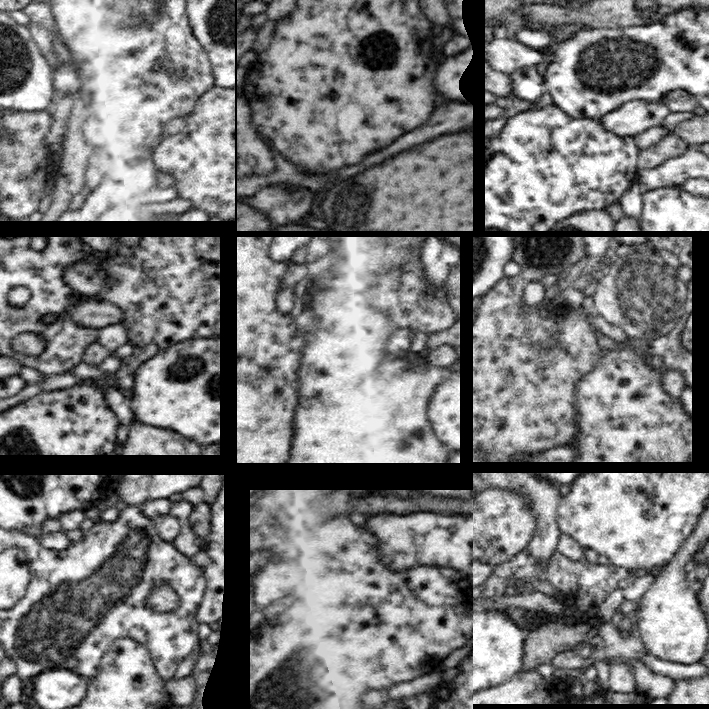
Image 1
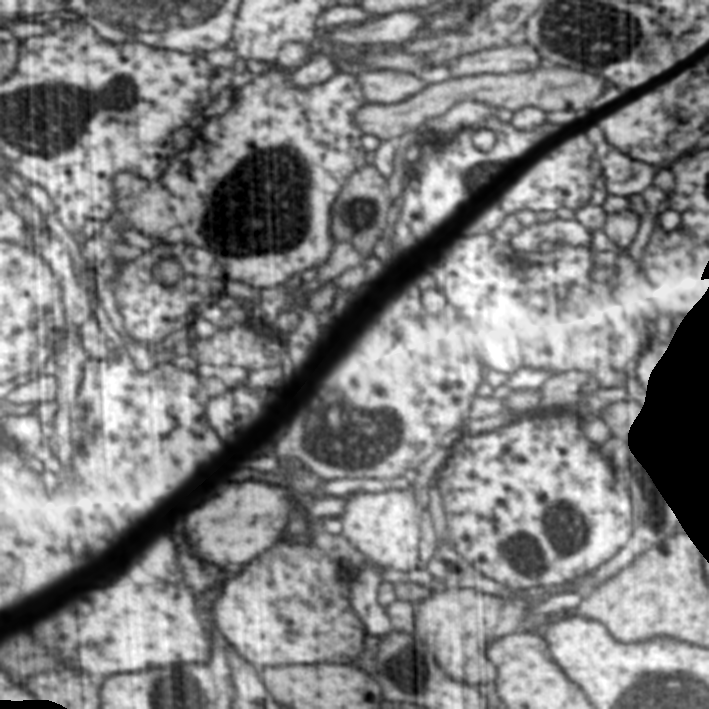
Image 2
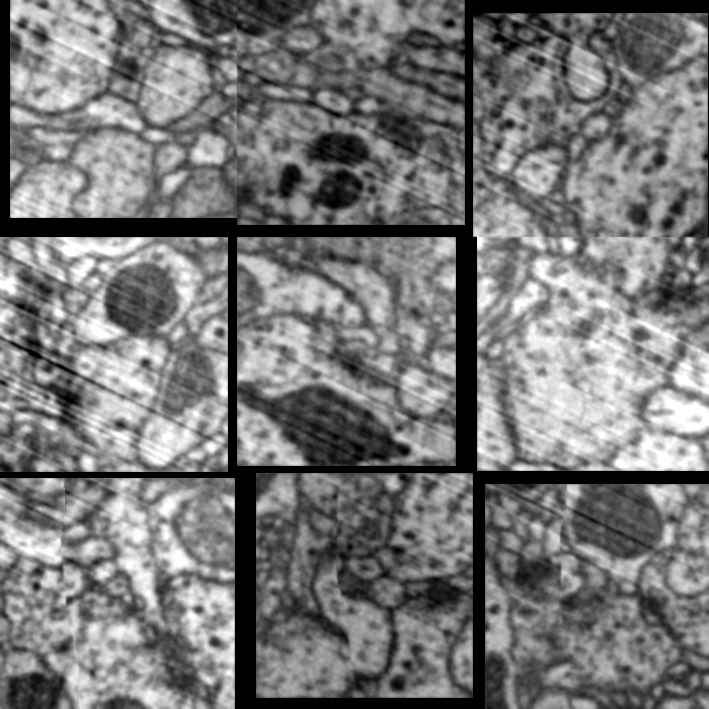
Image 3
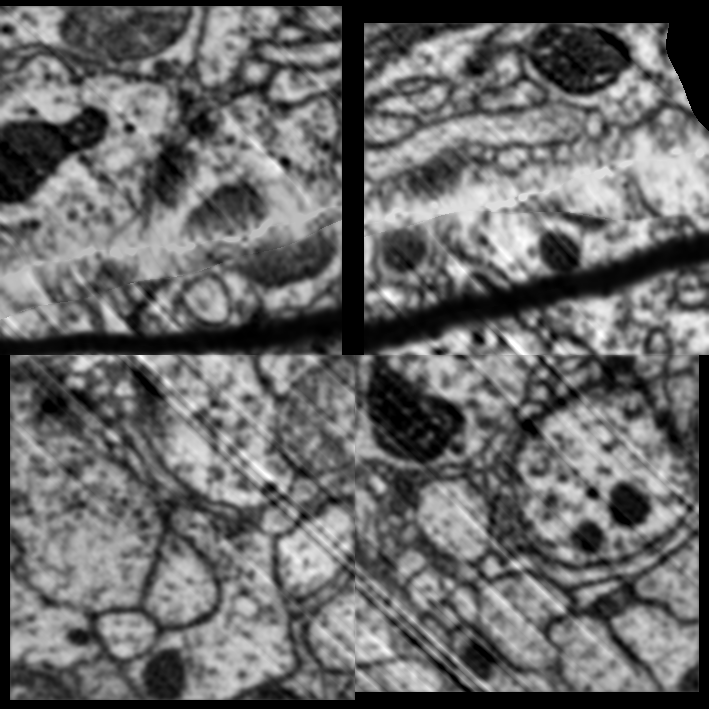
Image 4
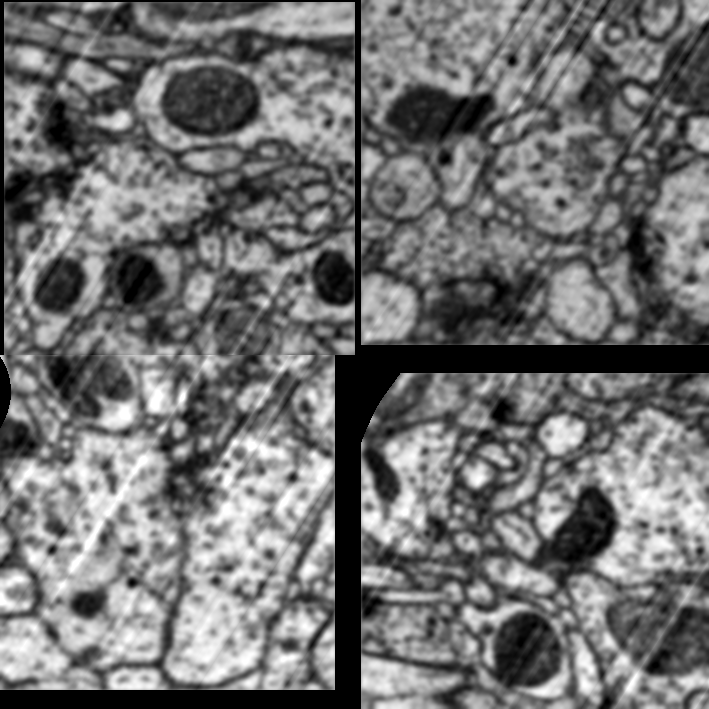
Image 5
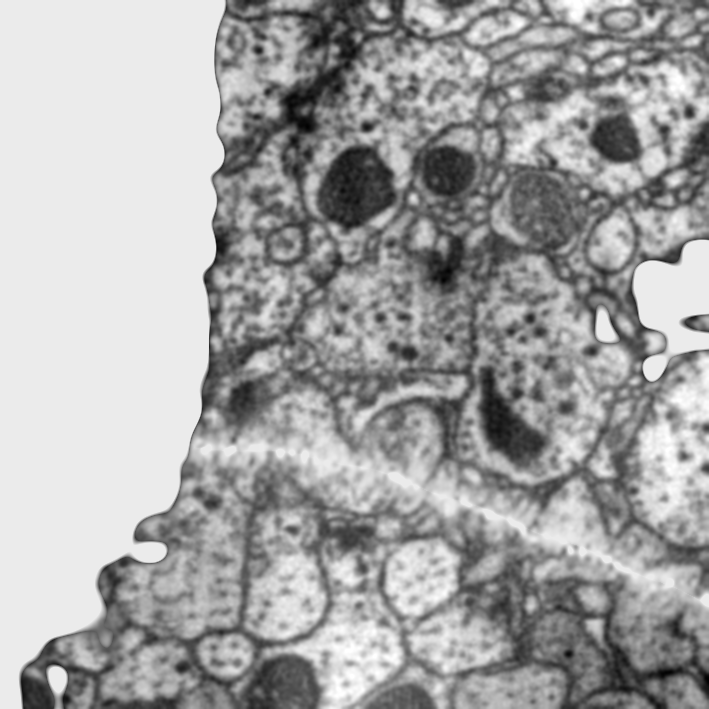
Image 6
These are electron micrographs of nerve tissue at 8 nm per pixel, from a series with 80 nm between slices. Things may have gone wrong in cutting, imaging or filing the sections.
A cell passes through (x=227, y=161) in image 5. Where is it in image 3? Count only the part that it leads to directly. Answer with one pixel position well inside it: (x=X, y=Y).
(x=440, y=59)

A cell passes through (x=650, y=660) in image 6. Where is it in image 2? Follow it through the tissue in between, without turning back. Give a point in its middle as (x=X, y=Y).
(x=457, y=628)

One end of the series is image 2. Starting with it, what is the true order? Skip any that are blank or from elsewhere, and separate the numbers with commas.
2, 4, 3, 6, 1, 5

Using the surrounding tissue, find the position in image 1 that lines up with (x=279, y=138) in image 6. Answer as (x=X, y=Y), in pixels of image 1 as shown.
(x=418, y=702)

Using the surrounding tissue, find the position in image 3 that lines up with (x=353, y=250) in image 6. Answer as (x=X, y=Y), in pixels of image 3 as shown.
(x=625, y=576)

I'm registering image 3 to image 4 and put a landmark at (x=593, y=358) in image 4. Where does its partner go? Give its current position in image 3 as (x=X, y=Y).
(x=508, y=190)

